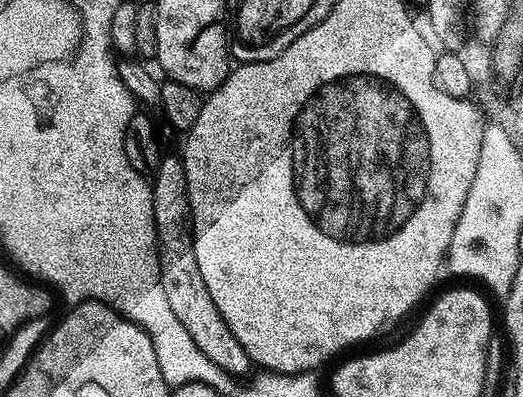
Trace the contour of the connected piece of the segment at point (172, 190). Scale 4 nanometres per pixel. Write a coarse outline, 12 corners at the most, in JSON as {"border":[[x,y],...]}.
{"border":[[181,158],[152,175],[164,297],[196,349],[235,377],[252,364],[196,265]]}

